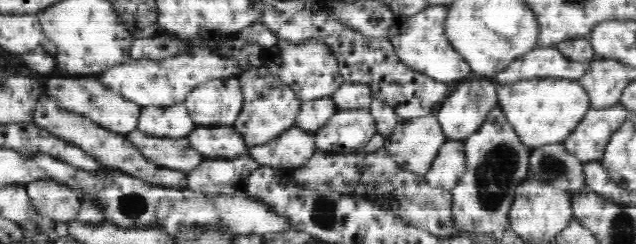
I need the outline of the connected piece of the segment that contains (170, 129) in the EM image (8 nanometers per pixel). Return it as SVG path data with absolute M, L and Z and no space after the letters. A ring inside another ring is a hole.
M184 103L172 106L144 106L137 129L152 136L182 138L194 130L193 118Z

